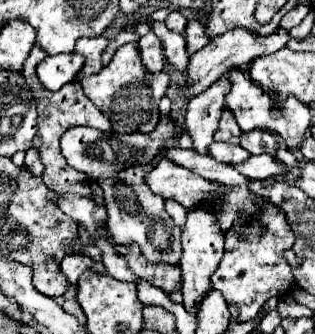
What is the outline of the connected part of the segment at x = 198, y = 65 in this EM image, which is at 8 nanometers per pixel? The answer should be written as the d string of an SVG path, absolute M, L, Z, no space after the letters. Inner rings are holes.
M235 28L231 32L225 32L223 36L213 38L207 46L203 46L199 52L189 56L189 66L187 66L187 90L183 92L185 98L195 98L201 92L205 92L205 88L209 88L213 82L219 80L219 76L223 76L227 72L227 68L243 68L247 66L251 60L255 60L257 56L265 56L265 54L273 54L277 50L281 50L289 40L289 32L279 28L277 32L273 32L271 36L255 36L243 28Z

